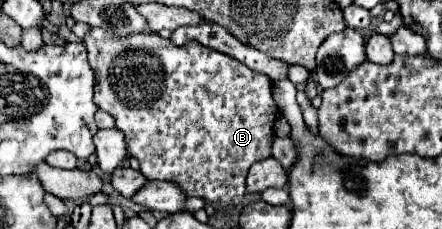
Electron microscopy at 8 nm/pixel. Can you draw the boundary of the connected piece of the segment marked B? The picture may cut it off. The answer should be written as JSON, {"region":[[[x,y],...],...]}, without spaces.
{"region":[[[90,27],[82,43],[88,49],[88,63],[96,79],[98,109],[110,113],[116,129],[126,135],[128,157],[140,161],[146,179],[172,181],[188,197],[222,201],[238,205],[246,193],[246,173],[252,163],[268,159],[274,141],[274,121],[278,107],[272,99],[272,83],[266,75],[236,63],[230,55],[210,51],[200,43],[176,47],[158,33],[108,35],[108,31]]]}

